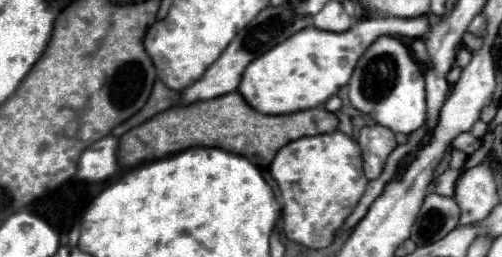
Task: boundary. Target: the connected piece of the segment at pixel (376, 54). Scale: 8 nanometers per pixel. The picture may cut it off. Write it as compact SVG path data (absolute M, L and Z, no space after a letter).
M379 36L359 58L349 80L349 100L377 124L391 128L395 134L411 134L425 124L425 82L423 70L409 46L395 36Z

